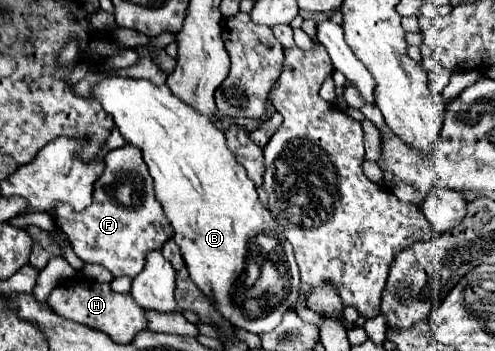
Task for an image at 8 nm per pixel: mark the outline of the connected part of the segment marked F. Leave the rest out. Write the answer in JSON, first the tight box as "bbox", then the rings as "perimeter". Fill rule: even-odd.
{"bbox":[51,144,173,278],"perimeter":[[[127,144],[105,156],[105,172],[95,184],[92,204],[89,207],[75,214],[75,210],[71,210],[69,204],[59,202],[53,208],[51,216],[55,218],[57,228],[67,236],[75,254],[83,262],[101,264],[109,272],[113,272],[113,276],[135,278],[141,272],[141,268],[145,266],[145,256],[153,250],[161,250],[161,246],[173,236],[173,228],[169,226],[169,220],[165,218],[163,206],[157,200],[151,184],[153,184],[153,180],[141,158],[141,152],[135,146]],[[133,176],[137,178],[139,196],[141,196],[141,188],[143,188],[143,204],[125,208],[123,204],[117,202],[115,188],[119,184],[119,178],[121,178],[121,182],[125,182]]]}

